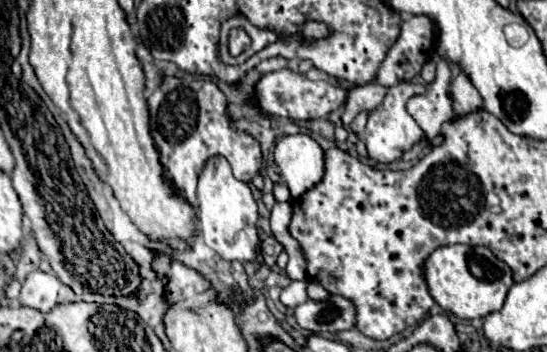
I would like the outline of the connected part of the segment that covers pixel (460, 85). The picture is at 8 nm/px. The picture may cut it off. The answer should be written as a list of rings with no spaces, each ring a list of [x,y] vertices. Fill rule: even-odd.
[[[463,73],[463,77],[453,79],[453,89],[451,89],[451,99],[453,99],[453,109],[455,117],[463,117],[465,113],[477,111],[483,107],[483,99],[469,81],[469,77]]]

